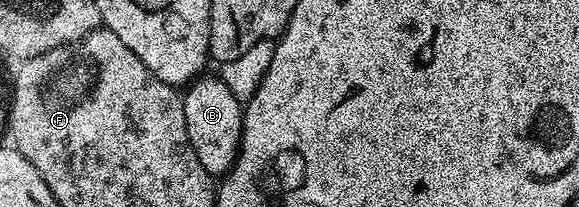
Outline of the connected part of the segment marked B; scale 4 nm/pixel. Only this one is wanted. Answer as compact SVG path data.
M199 75L185 86L182 93L184 127L188 127L188 139L192 143L192 151L196 151L196 159L200 159L200 167L218 179L230 172L238 157L244 105L236 95L232 95L232 91L228 91L228 83L224 83L221 76L206 76Z

